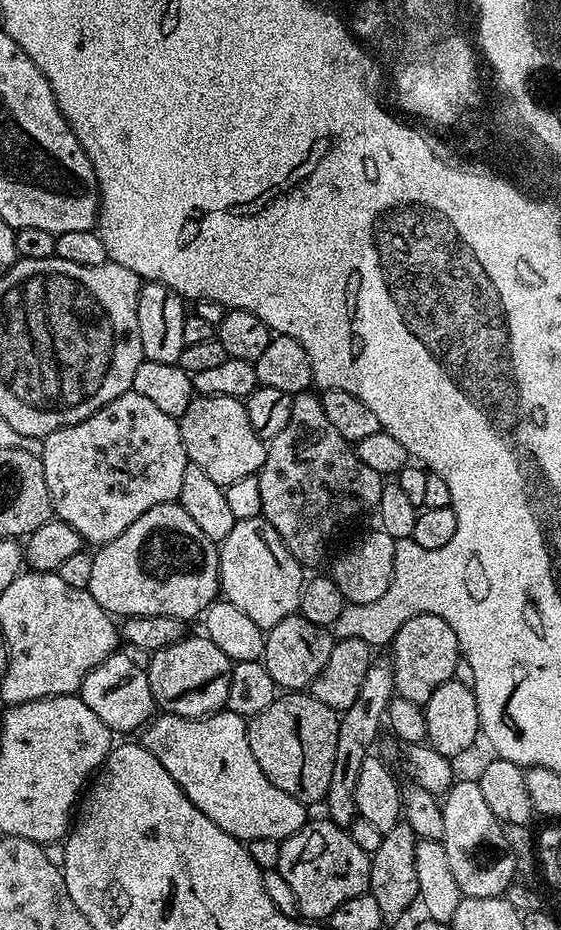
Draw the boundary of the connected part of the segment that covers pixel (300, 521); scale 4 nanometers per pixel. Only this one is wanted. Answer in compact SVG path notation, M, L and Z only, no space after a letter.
M312 390L293 395L290 422L267 449L258 473L258 490L262 490L260 516L278 530L278 538L286 542L300 565L316 564L324 556L328 539L347 520L375 510L378 498L382 498L385 477L358 458L355 447L327 420L320 396Z

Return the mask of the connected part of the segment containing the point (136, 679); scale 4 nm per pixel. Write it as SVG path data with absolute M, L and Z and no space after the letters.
M117 650L102 662L98 662L98 666L94 666L90 674L86 674L78 695L116 734L132 732L135 728L143 729L153 719L158 708L150 690L147 671L141 665L139 668L123 650Z

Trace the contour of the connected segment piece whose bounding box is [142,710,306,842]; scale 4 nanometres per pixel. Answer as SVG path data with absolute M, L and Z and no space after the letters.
M227 710L198 718L160 714L143 729L142 735L144 748L150 750L150 754L162 762L162 766L166 766L170 778L178 782L184 796L190 798L190 802L194 802L194 806L198 806L198 810L202 810L202 814L214 822L214 826L237 840L247 842L254 838L274 838L284 841L306 823L305 805L290 798L286 790L278 790L278 786L274 786L274 782L262 774L262 766L258 766L258 758L254 758L254 750L250 750L248 720L243 716Z

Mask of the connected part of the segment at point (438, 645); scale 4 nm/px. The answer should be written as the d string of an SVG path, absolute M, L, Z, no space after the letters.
M415 616L407 620L392 640L390 651L396 696L419 706L428 701L430 694L434 694L442 682L453 679L455 664L461 658L454 630L450 630L448 623L437 616Z

